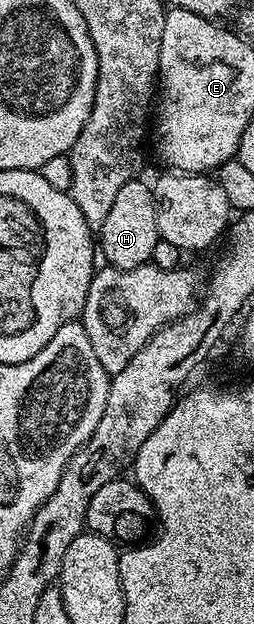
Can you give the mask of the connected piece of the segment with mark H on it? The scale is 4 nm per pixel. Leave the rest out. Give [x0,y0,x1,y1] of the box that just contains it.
[96,180,160,270]

